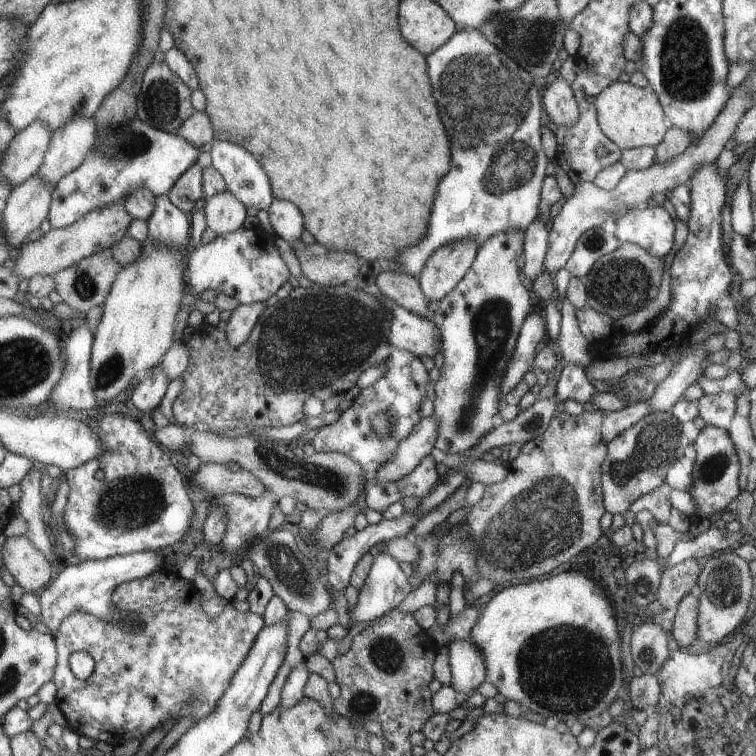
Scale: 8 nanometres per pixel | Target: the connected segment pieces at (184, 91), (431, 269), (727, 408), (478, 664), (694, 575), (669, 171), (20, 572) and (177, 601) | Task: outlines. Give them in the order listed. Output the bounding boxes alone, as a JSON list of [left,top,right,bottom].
[[137,61,195,133],[419,237,478,302],[697,393,736,429],[447,639,486,693],[658,559,702,608],[542,83,753,272],[2,535,51,592],[52,569,265,746]]

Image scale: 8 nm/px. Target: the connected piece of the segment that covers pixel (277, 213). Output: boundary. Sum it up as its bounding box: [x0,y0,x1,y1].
[267,199,305,246]

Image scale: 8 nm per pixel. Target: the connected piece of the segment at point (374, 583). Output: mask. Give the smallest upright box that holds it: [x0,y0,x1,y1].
[348,554,415,626]

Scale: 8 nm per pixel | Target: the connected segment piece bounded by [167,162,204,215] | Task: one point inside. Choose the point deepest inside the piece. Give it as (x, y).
(187, 193)

